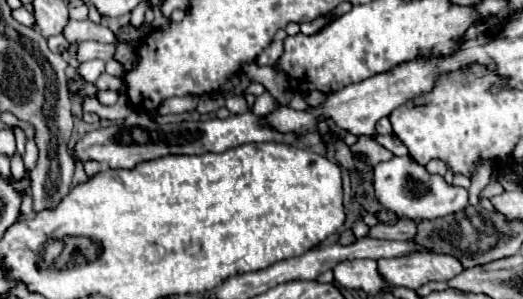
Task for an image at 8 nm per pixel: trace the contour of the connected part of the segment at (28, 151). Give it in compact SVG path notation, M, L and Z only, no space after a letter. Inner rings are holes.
M27 140L27 144L25 144L23 162L25 162L25 168L27 168L27 170L31 170L31 168L35 166L35 162L37 162L37 146L35 146L33 140Z

